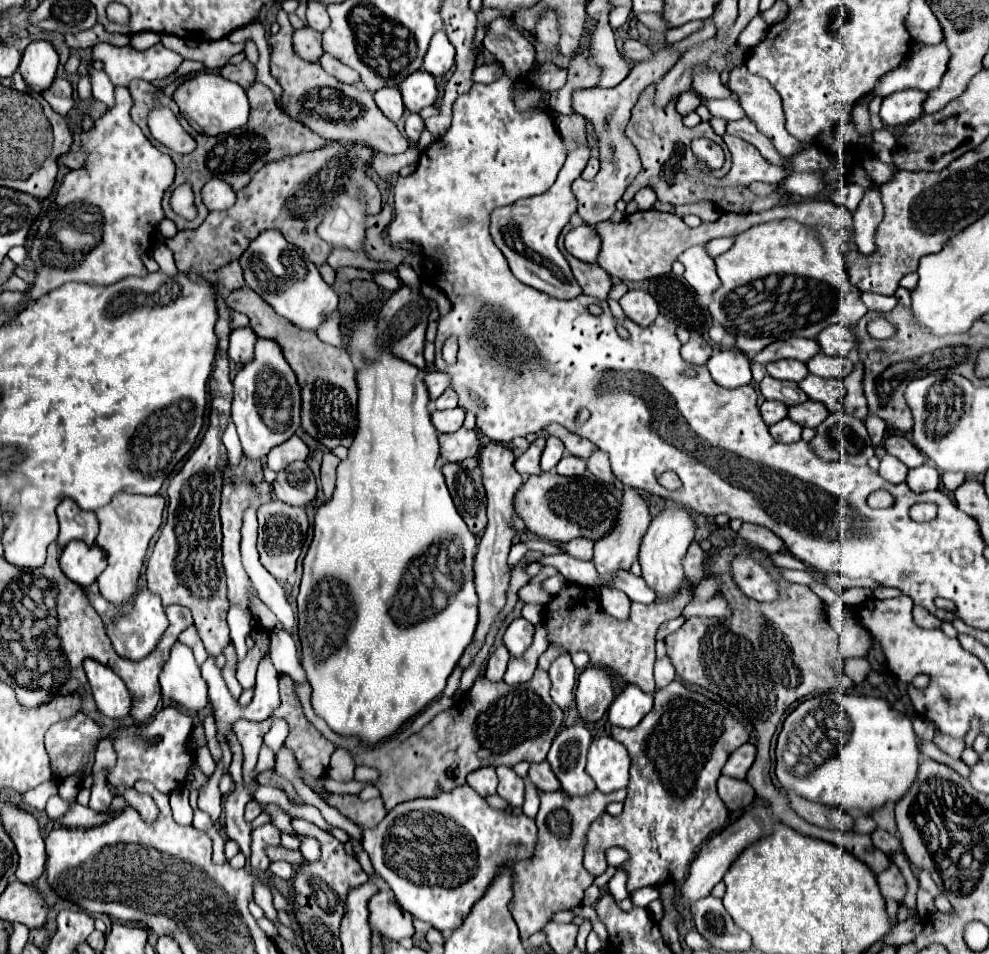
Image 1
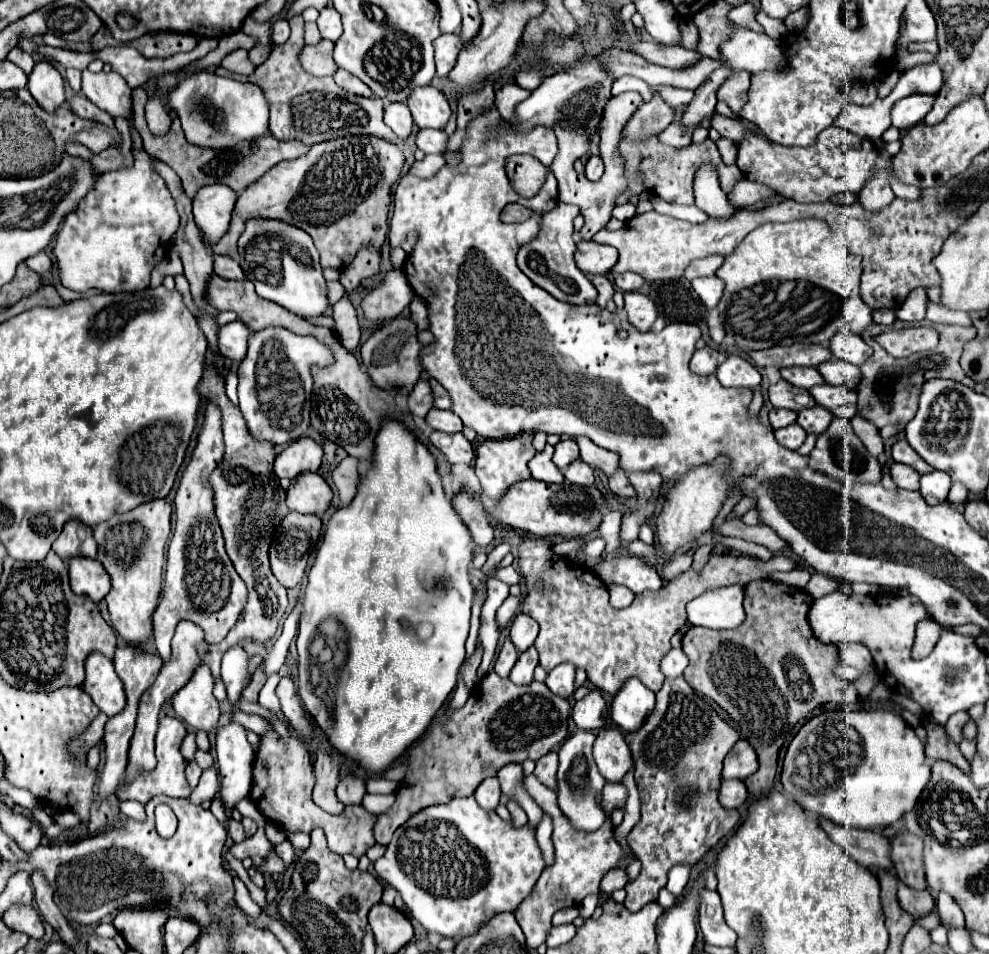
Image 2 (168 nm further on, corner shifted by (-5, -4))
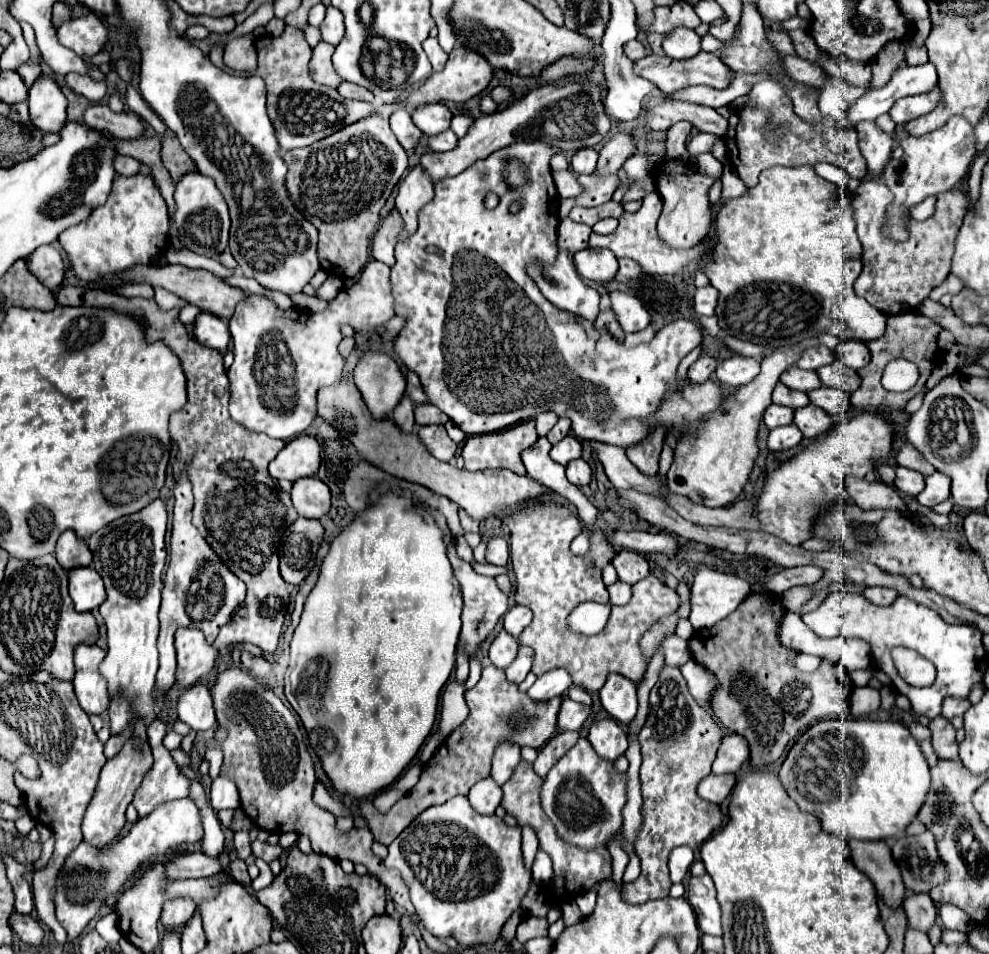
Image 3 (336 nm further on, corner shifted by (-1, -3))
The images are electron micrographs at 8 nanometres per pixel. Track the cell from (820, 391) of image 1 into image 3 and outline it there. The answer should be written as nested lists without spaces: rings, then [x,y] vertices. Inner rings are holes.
[[[819,387],[819,389],[813,389],[807,393],[811,403],[821,407],[823,411],[827,411],[829,415],[839,415],[839,413],[845,413],[849,411],[851,407],[851,401],[849,401],[849,395],[841,389],[835,389],[835,387]]]

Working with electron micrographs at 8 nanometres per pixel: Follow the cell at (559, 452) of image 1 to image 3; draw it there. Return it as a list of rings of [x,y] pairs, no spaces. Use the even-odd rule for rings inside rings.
[[[567,435],[563,441],[553,445],[551,449],[551,459],[561,465],[567,465],[569,461],[579,459],[579,457],[581,457],[581,441],[573,435]]]

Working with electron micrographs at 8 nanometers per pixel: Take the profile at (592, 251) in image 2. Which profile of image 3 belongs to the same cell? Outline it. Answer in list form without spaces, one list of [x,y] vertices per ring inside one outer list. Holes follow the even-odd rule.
[[[583,249],[579,253],[575,253],[575,267],[579,271],[581,277],[595,281],[599,285],[605,285],[609,281],[615,279],[615,273],[619,269],[617,265],[617,257],[611,251],[605,249]]]

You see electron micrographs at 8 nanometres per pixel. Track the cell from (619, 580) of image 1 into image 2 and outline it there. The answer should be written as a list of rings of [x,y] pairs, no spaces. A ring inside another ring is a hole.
[[[635,556],[603,560],[597,566],[593,566],[593,572],[605,584],[627,586],[637,596],[645,592],[657,592],[663,586],[663,578],[657,574],[657,570],[647,568],[643,560]]]

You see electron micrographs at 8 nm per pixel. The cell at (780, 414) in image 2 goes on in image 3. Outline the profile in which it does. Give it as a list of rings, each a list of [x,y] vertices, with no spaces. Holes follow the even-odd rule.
[[[769,405],[763,415],[763,421],[769,429],[781,427],[781,425],[791,425],[793,423],[793,409],[781,407],[781,405]]]

